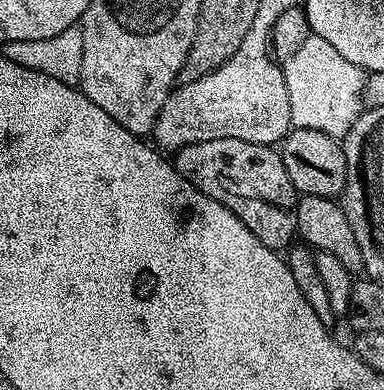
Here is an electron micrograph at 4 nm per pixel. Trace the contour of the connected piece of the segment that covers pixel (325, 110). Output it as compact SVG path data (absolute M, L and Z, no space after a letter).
M310 34L294 53L283 60L287 82L287 102L291 106L293 128L310 128L336 138L344 137L350 124L361 115L361 92L366 91L367 76L356 68L327 38Z

